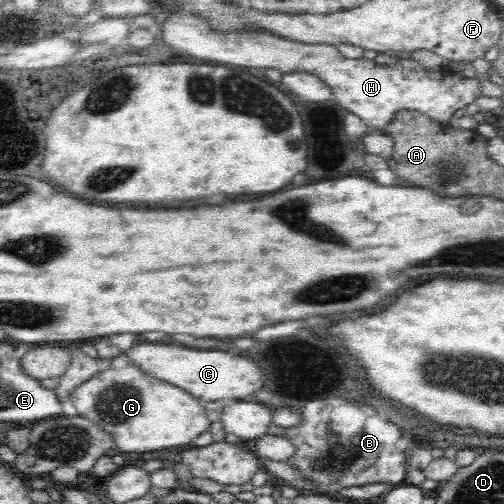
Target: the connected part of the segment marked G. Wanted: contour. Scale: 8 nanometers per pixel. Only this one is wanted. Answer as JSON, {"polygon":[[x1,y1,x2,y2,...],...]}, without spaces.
{"polygon":[[134,366,121,370,106,370,78,386,72,393,72,405,79,416,98,425,112,436,114,450,126,452,152,452,172,446,191,447,210,422,204,403,184,393,179,387,149,378]]}

